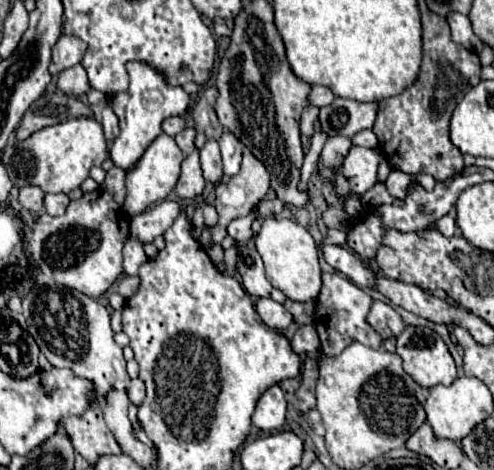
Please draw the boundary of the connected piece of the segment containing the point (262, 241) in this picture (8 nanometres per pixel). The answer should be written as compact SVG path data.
M266 218L262 222L262 230L256 234L256 250L264 260L266 278L270 284L286 294L286 298L294 302L308 302L314 300L322 290L320 280L320 262L318 262L318 248L314 238L302 228L298 222L292 220L276 220Z

